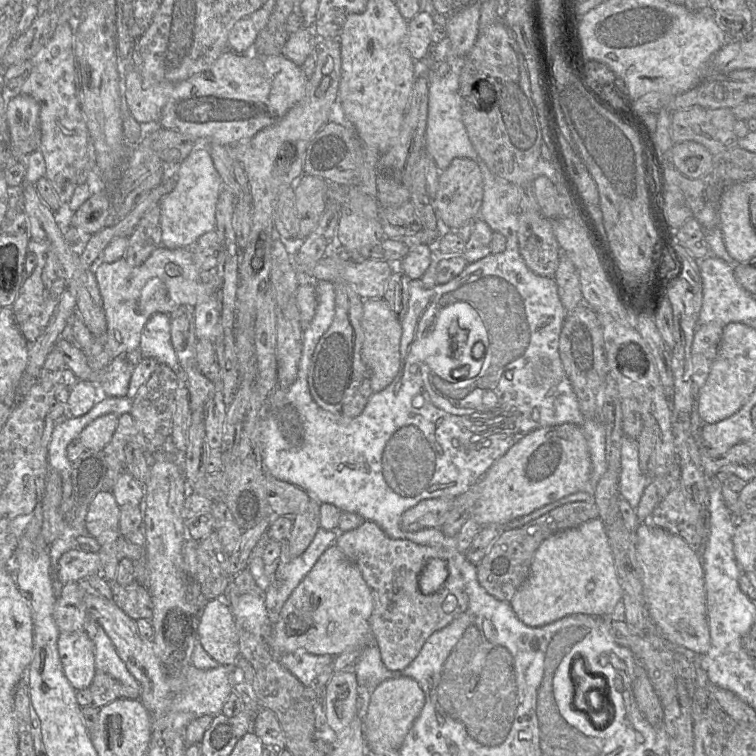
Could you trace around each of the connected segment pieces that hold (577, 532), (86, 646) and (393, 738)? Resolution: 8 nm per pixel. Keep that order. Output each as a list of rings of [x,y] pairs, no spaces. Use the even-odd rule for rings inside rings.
[[[596,518],[545,539],[535,552],[528,577],[509,604],[524,624],[540,627],[576,613],[609,617],[623,594],[605,525]]]
[[[85,630],[60,632],[58,652],[63,672],[77,691],[89,688],[94,678],[95,647]]]
[[[400,675],[379,684],[371,694],[368,712],[363,721],[366,752],[368,743],[379,743],[385,748],[399,751],[424,704],[425,694],[418,682],[411,677]]]

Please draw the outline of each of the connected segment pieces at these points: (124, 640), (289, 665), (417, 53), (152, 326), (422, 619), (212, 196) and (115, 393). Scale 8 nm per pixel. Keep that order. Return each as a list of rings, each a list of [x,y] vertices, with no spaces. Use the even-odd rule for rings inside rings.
[[[80,580],[79,582],[86,589],[84,603],[87,614],[93,617],[98,625],[104,629],[113,642],[118,655],[139,683],[141,688],[140,701],[151,715],[185,713],[194,719],[202,715],[214,716],[221,713],[227,697],[232,693],[229,674],[233,665],[202,670],[191,664],[179,677],[174,678],[167,675],[155,652],[153,641],[141,637],[136,621],[130,618],[112,600],[99,594],[87,580]]]
[[[293,652],[280,655],[278,660],[305,687],[310,687],[322,669],[333,661],[333,657],[313,655],[307,652]]]
[[[421,10],[408,21],[408,48],[415,61],[428,56],[432,42],[434,28],[432,15],[426,10]]]
[[[156,313],[147,321],[139,349],[143,358],[154,358],[177,372],[181,365],[171,341],[170,315]]]
[[[365,520],[355,529],[339,533],[336,545],[359,568],[372,592],[373,611],[369,624],[373,643],[379,648],[383,664],[391,671],[400,671],[408,666],[432,633],[445,627],[468,607],[469,601],[463,577],[449,552],[440,545],[420,545],[407,539],[390,538],[378,524],[371,520]],[[433,558],[440,558],[446,563],[448,577],[437,591],[423,594],[418,585],[419,575],[427,561]]]
[[[205,139],[195,141],[191,153],[179,164],[175,187],[161,202],[162,245],[166,248],[191,249],[200,236],[216,229],[216,204],[224,184],[208,150],[209,145]]]
[[[118,355],[100,372],[93,372],[96,403],[107,397],[126,397],[134,366],[125,355]]]

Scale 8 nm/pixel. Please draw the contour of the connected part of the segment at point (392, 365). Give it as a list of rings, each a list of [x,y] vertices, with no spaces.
[[[365,299],[362,314],[362,358],[374,393],[383,391],[396,379],[400,369],[402,326],[399,317],[384,299]]]

